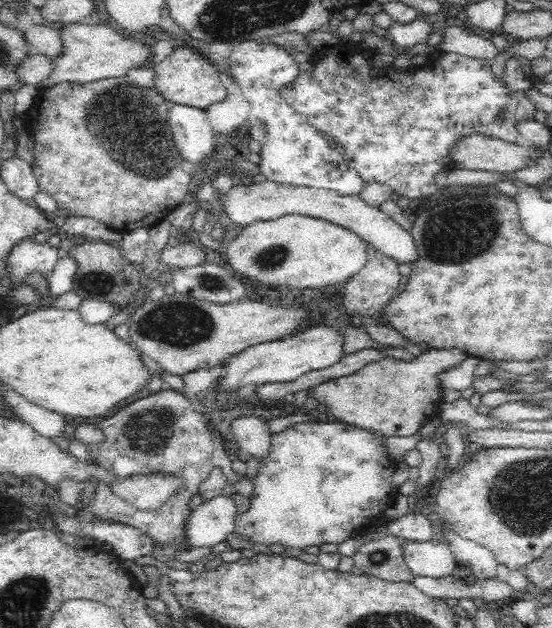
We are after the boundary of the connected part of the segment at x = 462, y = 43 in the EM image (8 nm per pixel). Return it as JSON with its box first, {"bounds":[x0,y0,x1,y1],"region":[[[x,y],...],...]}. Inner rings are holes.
{"bounds":[438,26,500,60],"region":[[[457,26],[445,28],[438,51],[455,52],[463,56],[489,60],[493,60],[495,56],[500,54],[493,42],[483,38],[482,33],[469,33]]]}

